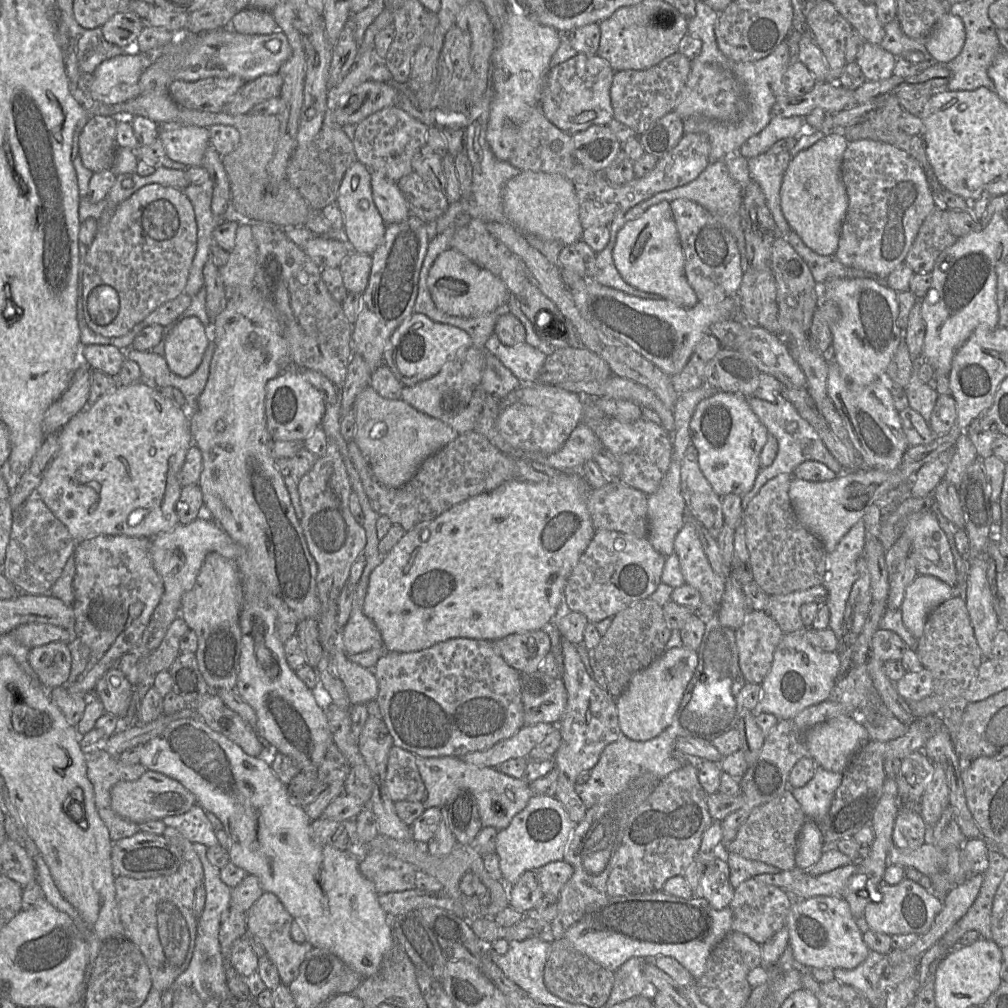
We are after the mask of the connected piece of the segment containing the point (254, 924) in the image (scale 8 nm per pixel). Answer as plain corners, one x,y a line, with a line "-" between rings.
263,892
246,912
247,930
263,944
266,955
277,967
281,982
287,986
297,978
301,963
313,948
308,941
298,943
292,939
290,929
293,921
279,898
270,892

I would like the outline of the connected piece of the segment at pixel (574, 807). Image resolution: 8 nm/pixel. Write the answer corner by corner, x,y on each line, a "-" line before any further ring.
561,637
563,654
562,680
567,691
564,714
557,724
561,733
561,743
554,755
554,766
558,769
555,798
563,805
570,819
578,824
586,814
587,808
575,792
578,776
590,771
598,762
604,748
615,742
622,734
616,706
616,698
603,690
591,678
576,651
574,644

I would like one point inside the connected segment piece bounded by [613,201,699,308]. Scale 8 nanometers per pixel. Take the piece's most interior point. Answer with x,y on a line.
648,254

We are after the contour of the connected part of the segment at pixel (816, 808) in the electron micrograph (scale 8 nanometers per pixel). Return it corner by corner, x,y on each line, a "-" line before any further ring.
817,766
813,777
802,787
788,787
800,803
805,815
822,821
828,814
835,792
842,782
842,773

